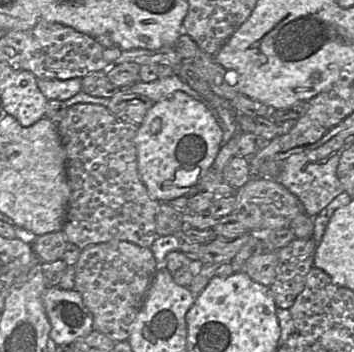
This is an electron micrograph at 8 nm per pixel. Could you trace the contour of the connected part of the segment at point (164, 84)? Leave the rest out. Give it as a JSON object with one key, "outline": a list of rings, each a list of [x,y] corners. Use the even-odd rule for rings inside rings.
{"outline":[[[177,74],[165,78],[157,78],[155,81],[149,83],[138,81],[129,89],[125,90],[126,93],[136,93],[144,95],[155,103],[166,99],[175,91],[182,91],[190,95],[194,99],[202,102],[211,112],[219,127],[222,130],[225,129],[224,122],[221,120],[216,109],[210,104],[210,102],[206,100],[203,96],[201,96],[197,91],[192,89]]]}

